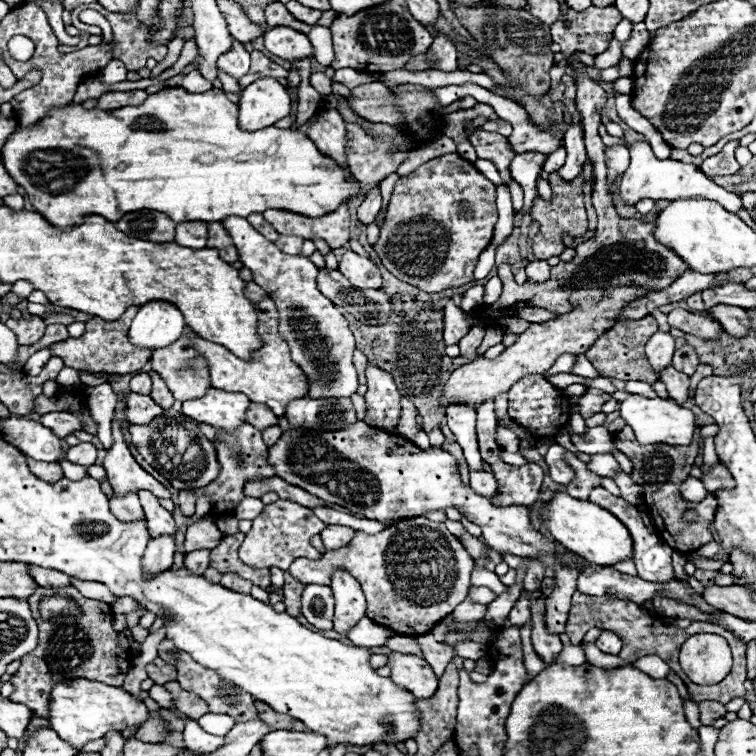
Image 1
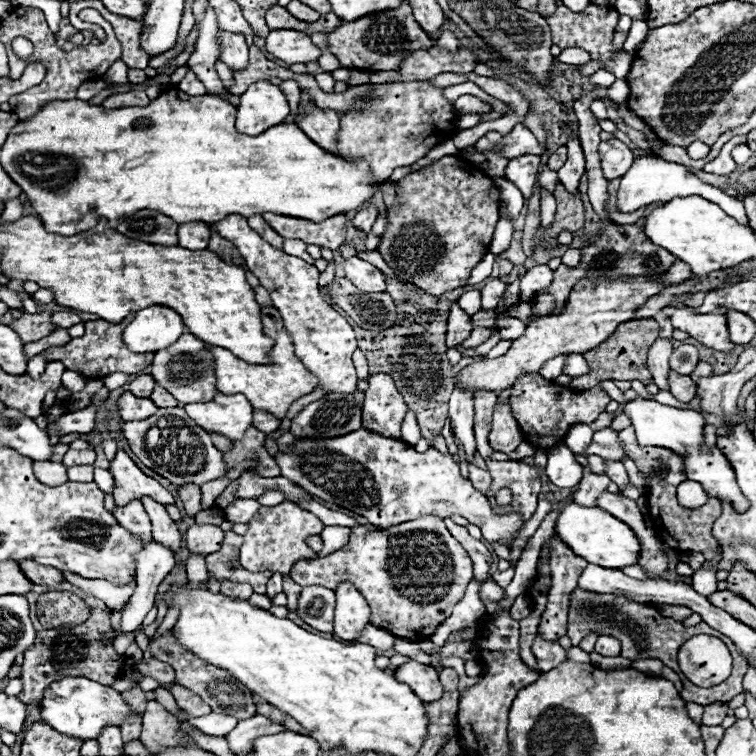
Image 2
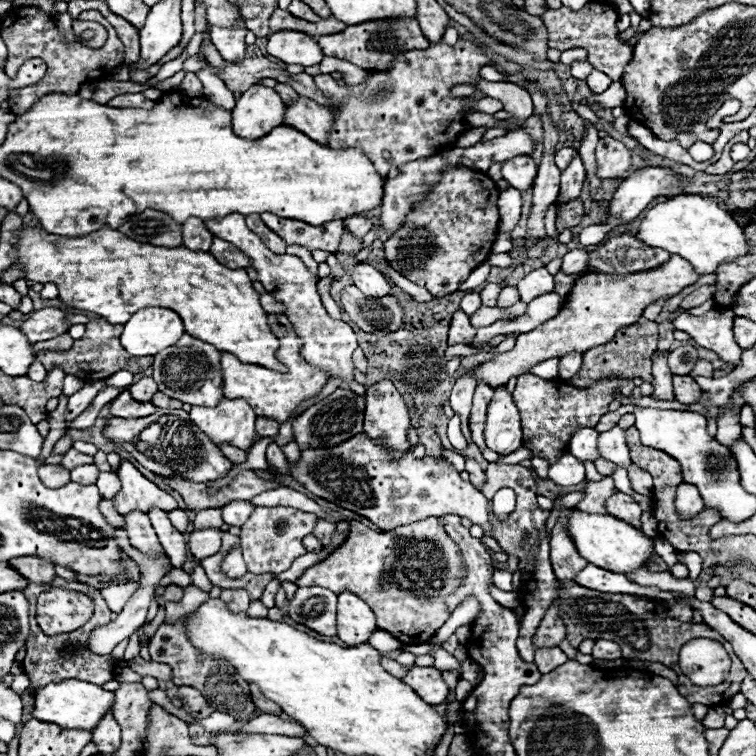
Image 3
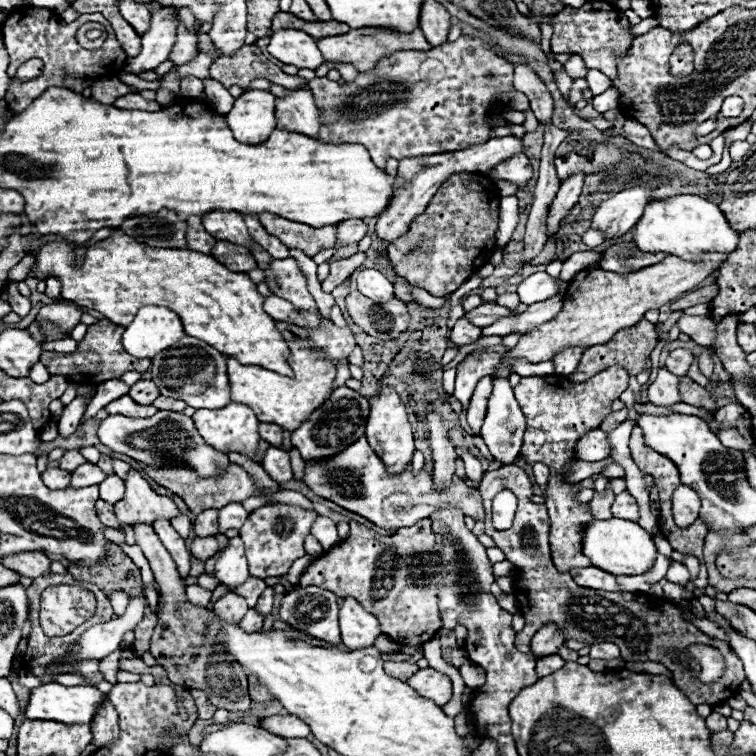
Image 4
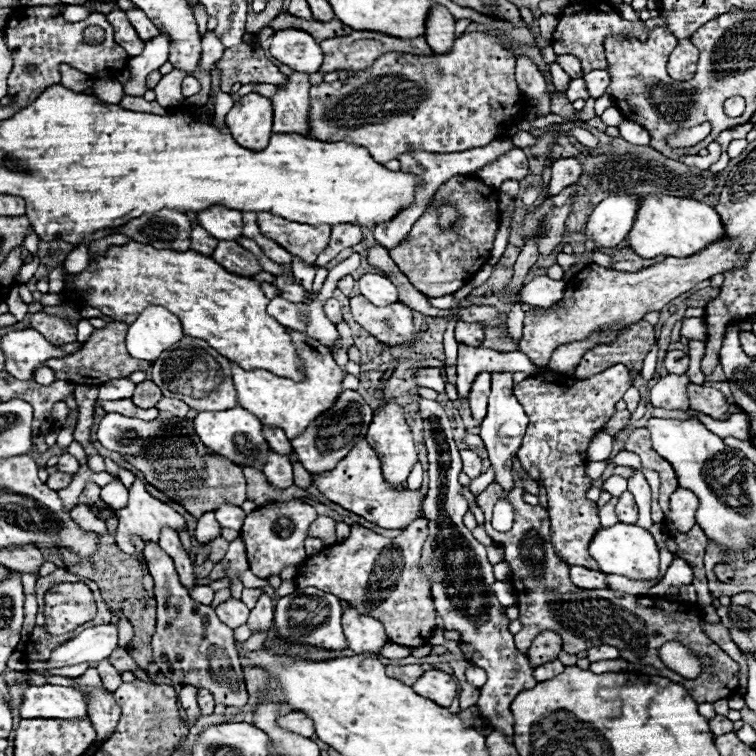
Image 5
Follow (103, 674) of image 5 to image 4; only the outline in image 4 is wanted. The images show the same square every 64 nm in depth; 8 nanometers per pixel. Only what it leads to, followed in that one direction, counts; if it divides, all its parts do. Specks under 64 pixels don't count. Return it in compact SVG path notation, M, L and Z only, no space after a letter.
M120 646L116 652L112 652L110 656L106 656L106 658L100 662L102 674L104 674L106 680L112 682L112 684L116 684L116 672L118 672L118 662L120 662L122 652L124 652L124 646Z

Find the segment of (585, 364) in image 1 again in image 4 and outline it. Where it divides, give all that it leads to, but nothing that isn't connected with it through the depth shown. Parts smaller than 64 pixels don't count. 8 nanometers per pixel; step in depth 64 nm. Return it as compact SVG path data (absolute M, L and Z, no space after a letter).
M568 348L568 350L562 350L560 354L556 354L556 358L554 358L556 374L568 378L578 368L582 352L584 352L584 348Z

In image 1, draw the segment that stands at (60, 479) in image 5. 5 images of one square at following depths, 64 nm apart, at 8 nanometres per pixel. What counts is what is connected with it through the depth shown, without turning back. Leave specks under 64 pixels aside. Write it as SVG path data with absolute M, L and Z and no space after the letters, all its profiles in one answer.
M28 458L28 466L30 466L30 470L32 470L38 478L42 478L42 480L46 480L46 482L56 482L56 480L64 478L62 468L60 468L58 462L40 462L40 460Z

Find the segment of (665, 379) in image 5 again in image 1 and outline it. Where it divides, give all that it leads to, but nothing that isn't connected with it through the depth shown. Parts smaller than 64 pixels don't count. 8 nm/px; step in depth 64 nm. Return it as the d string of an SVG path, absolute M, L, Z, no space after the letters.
M654 332L650 342L646 344L646 356L656 372L660 372L664 366L670 364L672 354L674 354L674 336L670 332Z

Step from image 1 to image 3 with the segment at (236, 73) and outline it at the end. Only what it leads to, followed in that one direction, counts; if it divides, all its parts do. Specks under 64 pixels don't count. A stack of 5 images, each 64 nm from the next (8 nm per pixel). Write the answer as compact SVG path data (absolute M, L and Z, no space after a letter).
M212 26L210 38L212 44L218 48L222 58L226 62L242 62L246 54L246 28L244 26L232 26L232 28L218 28Z

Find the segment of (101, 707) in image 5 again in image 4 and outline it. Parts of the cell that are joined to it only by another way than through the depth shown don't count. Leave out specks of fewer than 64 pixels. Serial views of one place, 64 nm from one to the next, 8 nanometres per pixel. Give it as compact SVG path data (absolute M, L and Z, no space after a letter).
M106 700L106 702L102 704L102 708L98 710L98 714L96 714L96 718L92 720L90 728L92 728L92 734L94 734L92 744L98 746L98 748L110 746L110 744L116 742L116 738L120 736L118 714L116 714L114 706L112 706L108 700Z

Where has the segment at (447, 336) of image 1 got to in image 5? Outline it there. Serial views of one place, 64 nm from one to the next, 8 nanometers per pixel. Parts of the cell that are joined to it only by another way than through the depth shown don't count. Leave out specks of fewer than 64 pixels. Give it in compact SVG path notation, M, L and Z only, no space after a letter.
M458 320L456 330L454 330L456 342L466 344L466 346L480 346L484 340L484 326L482 324L468 324Z

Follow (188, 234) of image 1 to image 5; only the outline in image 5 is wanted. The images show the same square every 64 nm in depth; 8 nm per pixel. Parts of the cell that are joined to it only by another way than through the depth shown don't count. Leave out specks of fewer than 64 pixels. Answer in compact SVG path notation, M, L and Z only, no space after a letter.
M186 212L187 217L192 222L192 234L190 234L190 250L194 252L200 252L204 256L210 256L218 244L216 238L212 238L200 224L198 224L198 218L194 212Z

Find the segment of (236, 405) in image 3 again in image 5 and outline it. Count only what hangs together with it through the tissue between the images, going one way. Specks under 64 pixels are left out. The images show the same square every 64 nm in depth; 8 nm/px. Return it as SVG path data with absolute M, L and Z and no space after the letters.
M234 406L220 412L198 412L194 418L194 430L200 440L220 456L226 456L238 466L254 466L258 470L264 468L268 456L268 442L262 436L262 422L242 406Z

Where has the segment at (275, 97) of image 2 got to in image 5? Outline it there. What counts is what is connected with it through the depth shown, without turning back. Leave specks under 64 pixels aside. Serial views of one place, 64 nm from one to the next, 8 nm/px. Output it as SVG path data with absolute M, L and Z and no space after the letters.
M256 92L246 94L234 102L226 116L226 126L230 128L234 140L250 150L266 148L272 136L272 102Z

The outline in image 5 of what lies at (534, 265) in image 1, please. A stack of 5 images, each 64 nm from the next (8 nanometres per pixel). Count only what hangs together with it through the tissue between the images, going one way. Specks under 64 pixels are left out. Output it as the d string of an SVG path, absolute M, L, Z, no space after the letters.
M534 276L520 290L520 298L528 306L552 306L564 294L564 280L552 280L548 276Z

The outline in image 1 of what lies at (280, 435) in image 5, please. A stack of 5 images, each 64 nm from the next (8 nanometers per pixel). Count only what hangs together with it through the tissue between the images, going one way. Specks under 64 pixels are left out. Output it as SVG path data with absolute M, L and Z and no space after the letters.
M252 402L252 406L248 406L248 412L246 412L246 422L256 426L258 430L264 430L268 426L278 424L278 416L272 414L272 410L268 410L268 406Z

